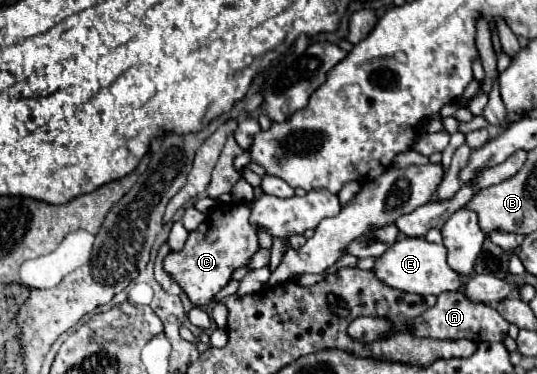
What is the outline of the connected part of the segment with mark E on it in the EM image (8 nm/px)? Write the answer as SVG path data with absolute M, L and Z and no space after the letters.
M407 237L397 241L387 253L381 255L373 271L385 285L417 295L439 295L445 291L457 291L461 287L461 275L447 267L447 247L441 243L429 243L423 237Z

